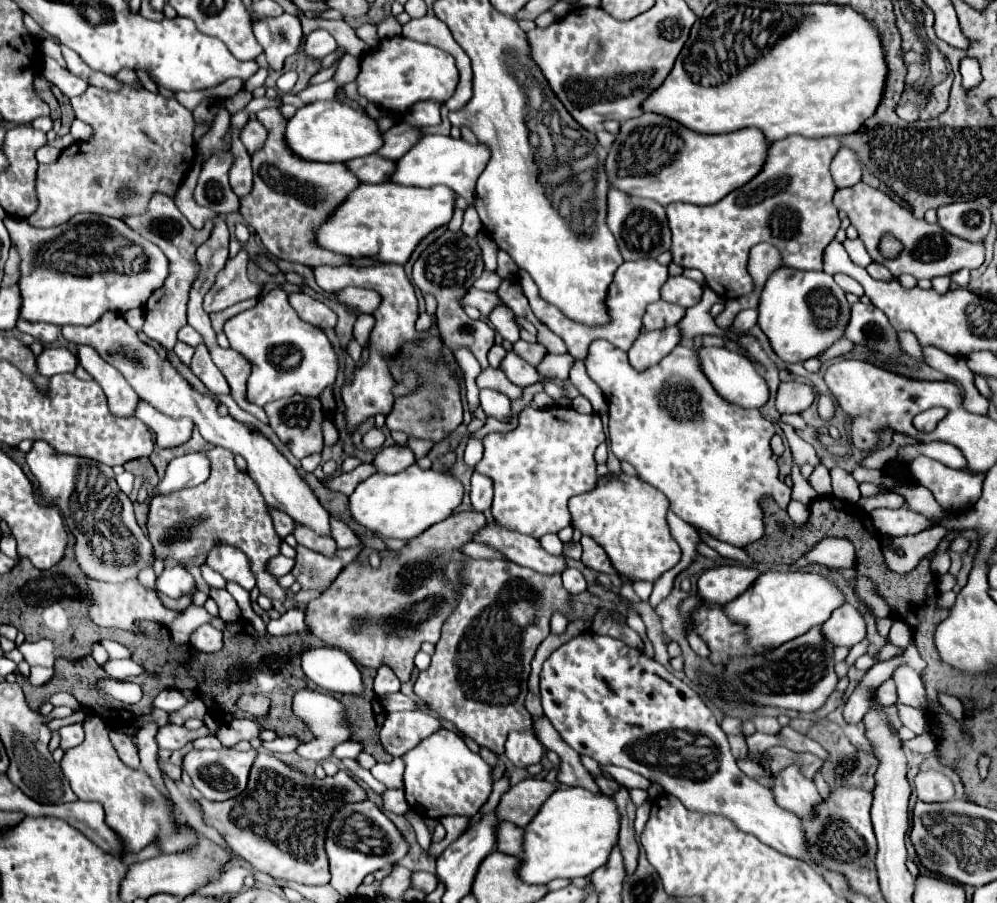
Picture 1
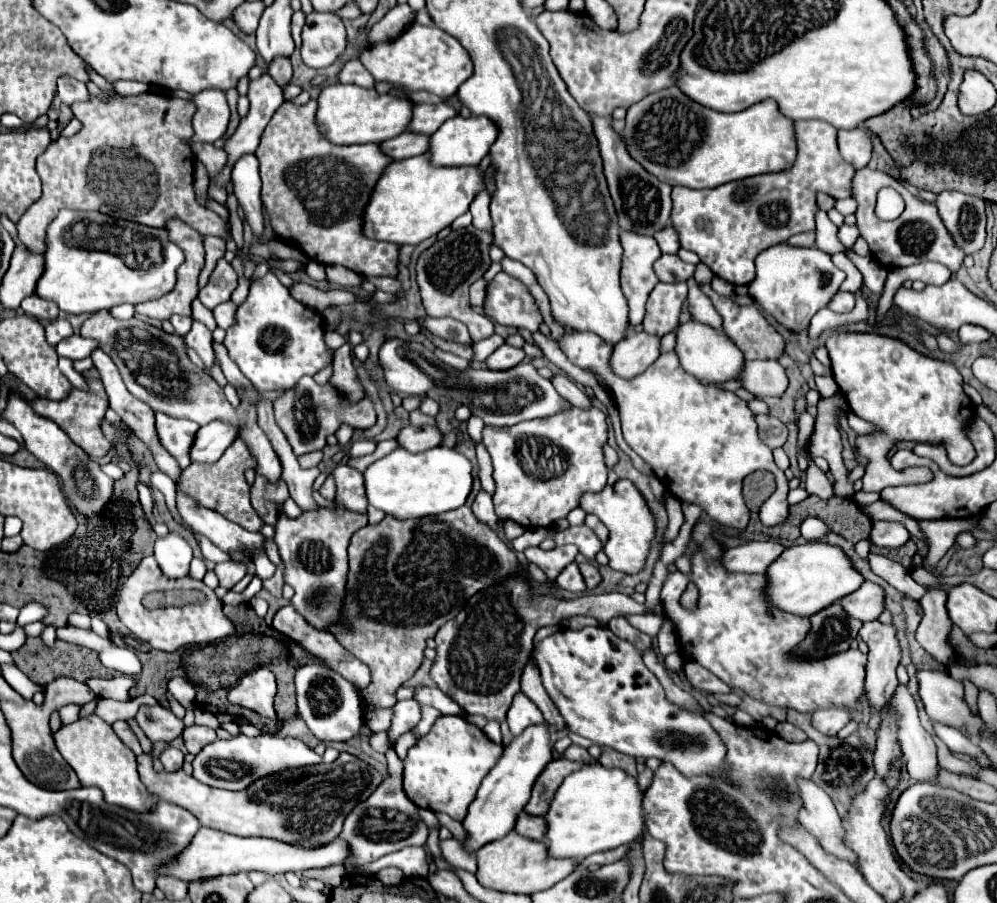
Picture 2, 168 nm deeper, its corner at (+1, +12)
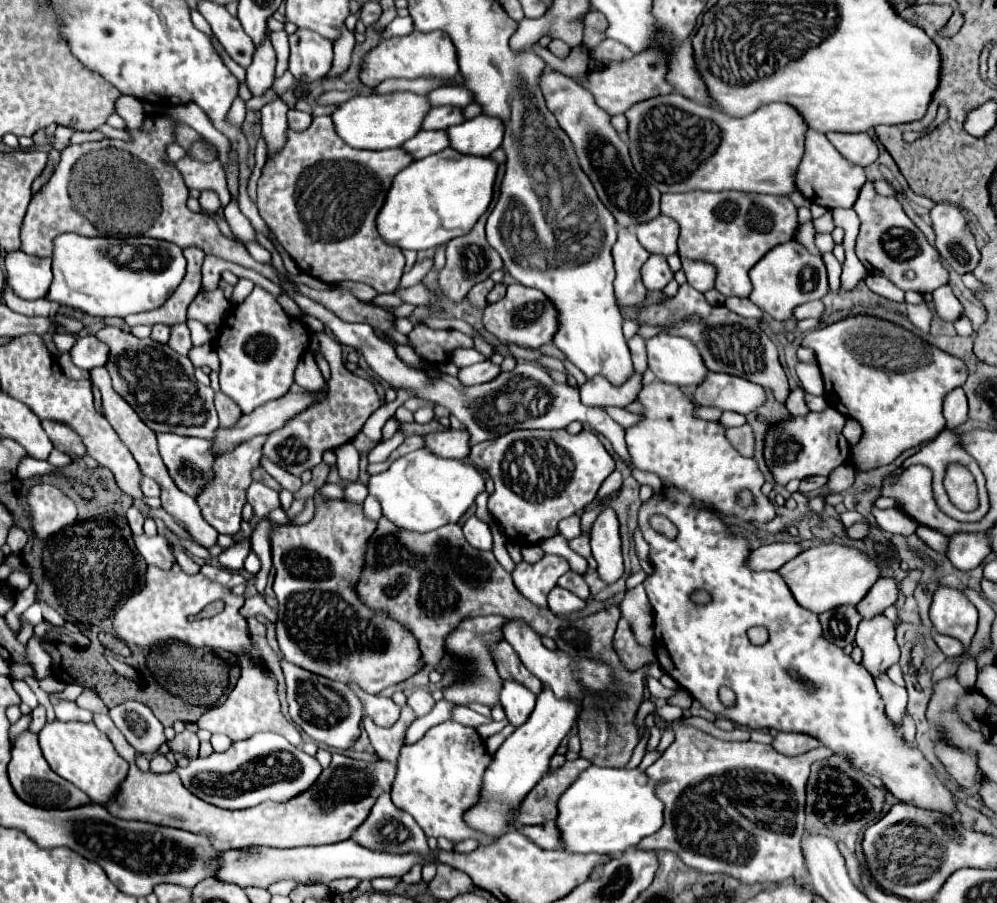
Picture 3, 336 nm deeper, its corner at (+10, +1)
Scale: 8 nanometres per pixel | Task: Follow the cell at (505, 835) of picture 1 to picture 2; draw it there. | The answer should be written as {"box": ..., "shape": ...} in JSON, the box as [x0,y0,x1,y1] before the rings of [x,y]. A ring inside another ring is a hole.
{"box":[514,813,546,841],"shape":[[[520,813],[518,821],[514,825],[514,831],[532,839],[532,841],[542,841],[544,839],[544,831],[546,831],[546,821],[544,817],[534,817],[528,813]]]}

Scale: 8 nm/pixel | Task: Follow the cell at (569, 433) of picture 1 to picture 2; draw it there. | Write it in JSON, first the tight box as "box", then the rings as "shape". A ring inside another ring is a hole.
{"box":[482,405,608,527],"shape":[[[568,405],[558,413],[542,419],[520,421],[512,427],[492,427],[486,425],[482,431],[482,443],[492,457],[494,463],[494,511],[500,521],[512,519],[518,525],[530,527],[550,527],[556,519],[566,517],[572,509],[578,507],[578,499],[584,491],[600,491],[606,485],[606,465],[602,455],[602,445],[608,439],[606,415],[600,407],[590,405],[588,409],[580,409],[576,405]]]}

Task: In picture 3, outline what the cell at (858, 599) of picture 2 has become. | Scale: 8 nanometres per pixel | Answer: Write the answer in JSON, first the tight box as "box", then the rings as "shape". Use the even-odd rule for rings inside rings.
{"box":[857,578,899,618],"shape":[[[879,578],[867,596],[857,604],[857,610],[863,618],[873,618],[875,614],[881,614],[887,606],[895,604],[899,596],[899,582],[895,578]]]}

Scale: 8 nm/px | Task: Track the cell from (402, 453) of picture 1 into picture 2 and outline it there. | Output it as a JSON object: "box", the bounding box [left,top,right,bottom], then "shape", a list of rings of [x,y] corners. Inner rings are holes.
{"box":[398,427,442,453],"shape":[[[404,427],[398,437],[398,447],[410,451],[410,453],[422,453],[426,449],[432,449],[432,447],[438,447],[440,441],[442,441],[442,433],[436,429],[436,427]]]}

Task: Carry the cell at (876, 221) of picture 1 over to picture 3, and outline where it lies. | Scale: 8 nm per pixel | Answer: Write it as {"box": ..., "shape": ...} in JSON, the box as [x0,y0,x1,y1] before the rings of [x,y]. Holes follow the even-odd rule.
{"box":[853,182,949,294],"shape":[[[865,182],[853,210],[861,220],[861,228],[857,236],[857,256],[869,272],[883,274],[897,288],[913,290],[919,294],[933,292],[937,286],[949,282],[949,272],[941,264],[939,252],[927,242],[923,232],[909,220],[909,216],[903,212],[897,198],[881,196],[873,190],[871,182]],[[905,270],[913,270],[915,278],[907,280],[903,276]]]}

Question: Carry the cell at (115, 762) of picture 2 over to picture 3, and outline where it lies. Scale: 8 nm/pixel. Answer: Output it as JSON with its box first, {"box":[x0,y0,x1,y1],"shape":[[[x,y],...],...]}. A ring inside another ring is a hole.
{"box":[39,722,129,804],"shape":[[[47,722],[45,728],[39,732],[39,746],[51,770],[75,784],[97,804],[105,804],[107,800],[111,800],[117,792],[117,786],[127,776],[129,764],[117,754],[113,744],[101,730],[97,730],[93,722]]]}

